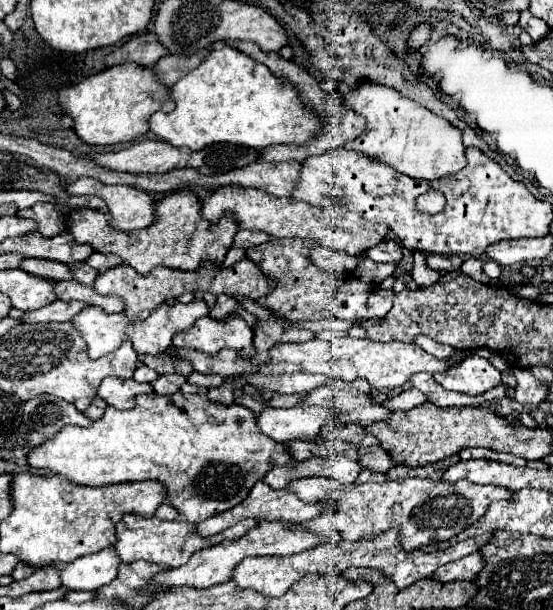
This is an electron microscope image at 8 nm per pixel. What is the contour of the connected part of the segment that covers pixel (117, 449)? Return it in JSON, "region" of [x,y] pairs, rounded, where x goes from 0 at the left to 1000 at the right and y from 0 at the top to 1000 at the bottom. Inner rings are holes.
{"region":[[[331,644],[255,648],[248,651],[244,670],[233,674],[215,674],[197,664],[190,680],[168,690],[161,700],[125,697],[110,703],[99,716],[60,736],[49,746],[49,756],[63,769],[89,769],[92,775],[118,779],[139,795],[161,798],[255,785],[291,789],[302,795],[302,821],[313,825],[320,838],[345,857],[378,851],[436,825],[450,811],[454,798],[472,789],[490,766],[537,762],[515,726],[501,726],[465,703],[465,687],[454,670],[432,661],[396,664],[378,657],[371,648],[349,648],[349,654],[338,654]]]}

